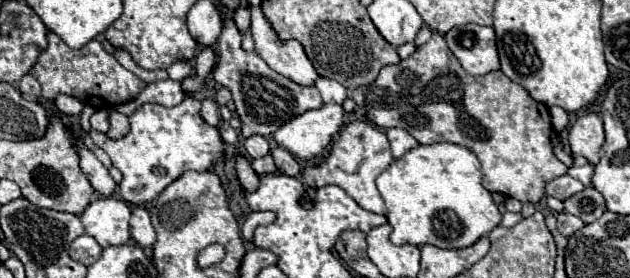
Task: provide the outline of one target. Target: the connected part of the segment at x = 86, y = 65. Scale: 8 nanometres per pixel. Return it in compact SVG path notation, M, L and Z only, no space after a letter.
M48 31L48 47L40 53L38 63L32 67L34 75L42 85L42 99L54 101L60 93L72 95L90 107L114 107L134 99L134 73L124 69L110 53L104 51L98 39L92 39L80 49L70 49L56 33Z

